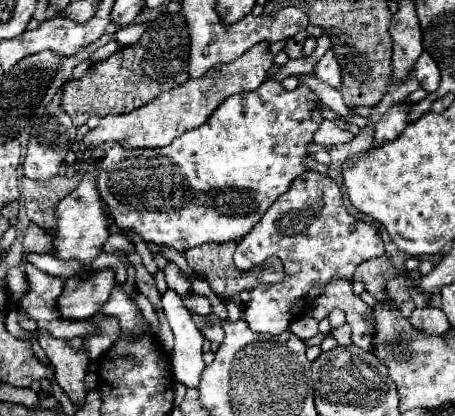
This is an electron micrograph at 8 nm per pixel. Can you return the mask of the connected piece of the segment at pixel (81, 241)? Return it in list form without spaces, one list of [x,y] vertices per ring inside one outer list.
[[[88,171],[78,185],[76,191],[72,191],[68,197],[64,197],[58,207],[56,207],[56,217],[58,217],[58,229],[56,229],[56,257],[60,259],[78,259],[84,265],[90,265],[94,257],[100,255],[102,245],[108,239],[108,219],[104,213],[104,203],[98,195],[96,189],[96,177],[92,171]]]

